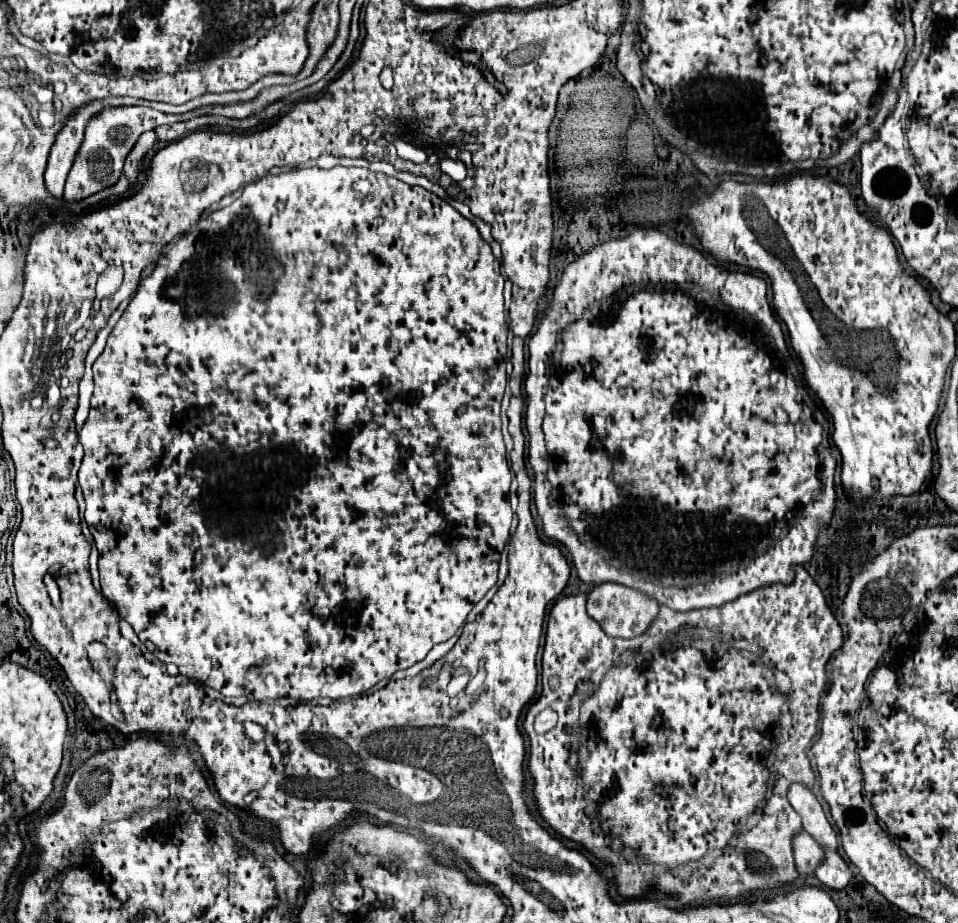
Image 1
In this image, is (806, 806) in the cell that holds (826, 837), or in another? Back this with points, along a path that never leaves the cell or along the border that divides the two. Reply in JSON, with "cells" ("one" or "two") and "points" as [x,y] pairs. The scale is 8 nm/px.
{"cells":"one","points":[[813,823]]}

